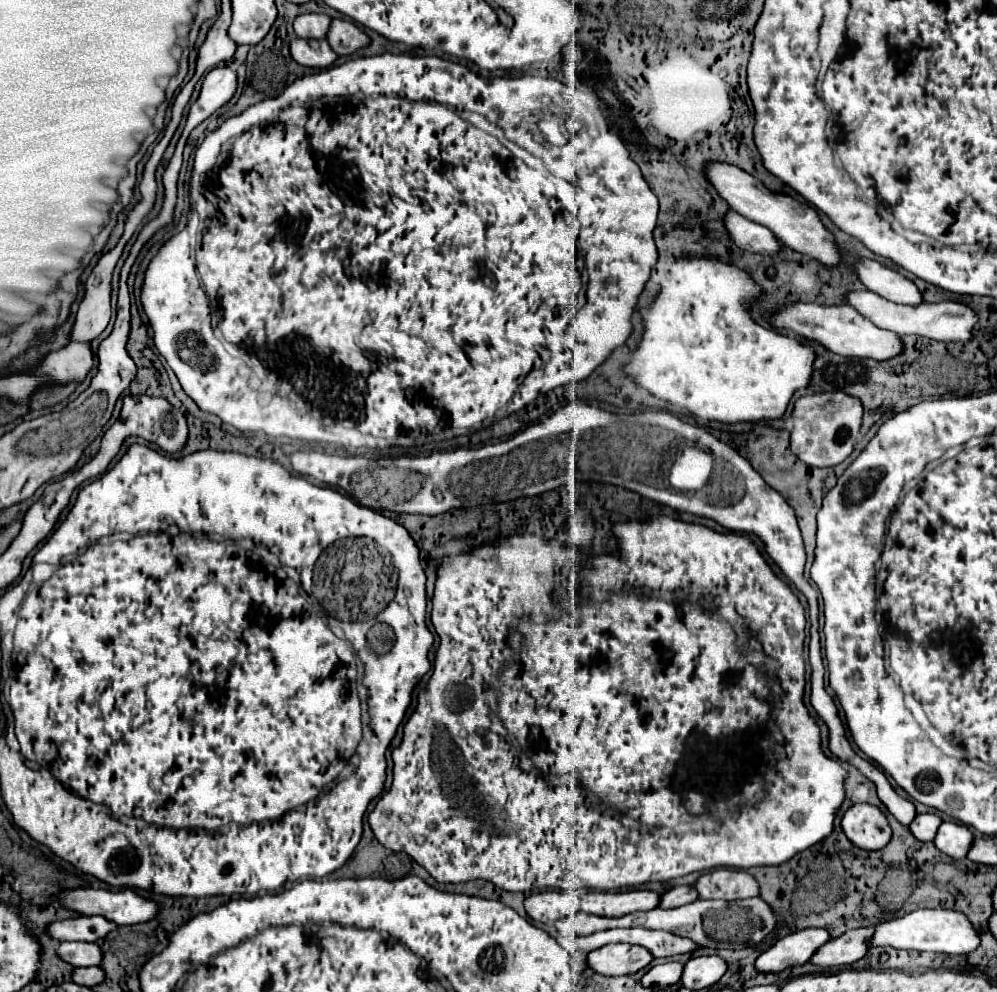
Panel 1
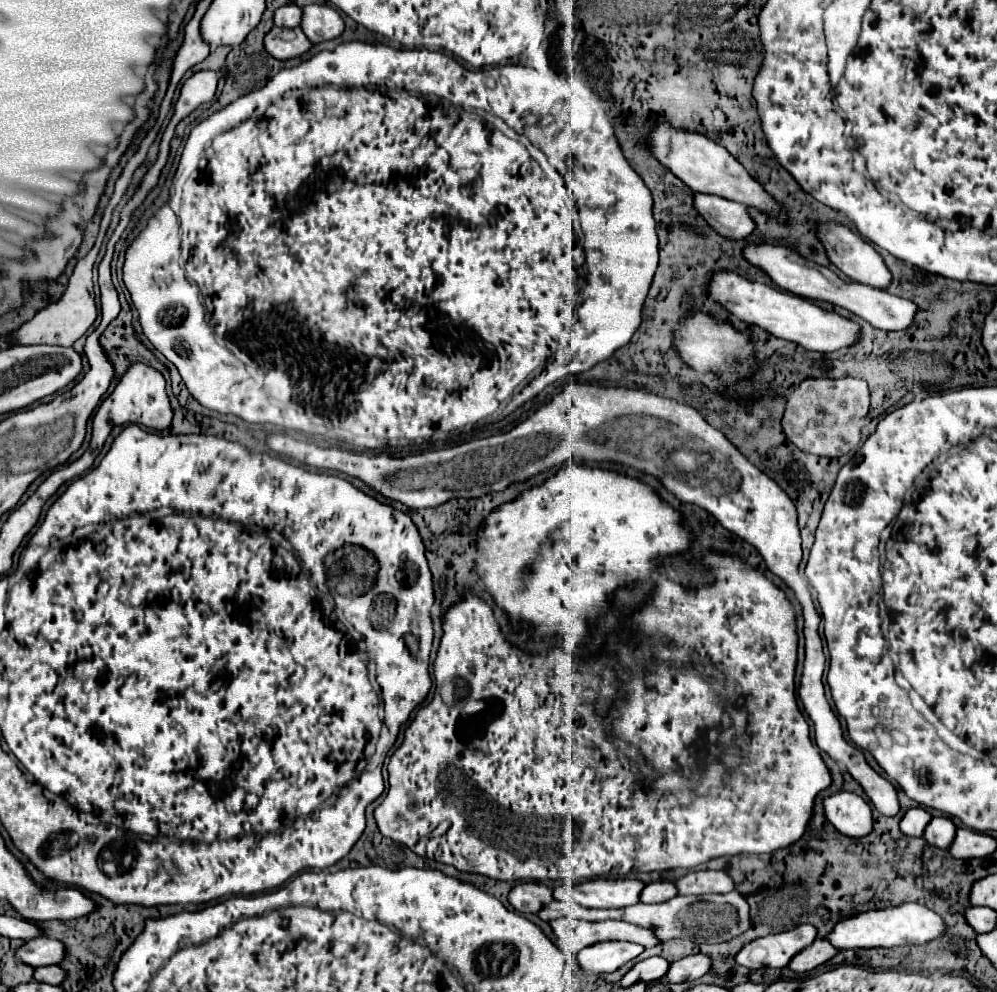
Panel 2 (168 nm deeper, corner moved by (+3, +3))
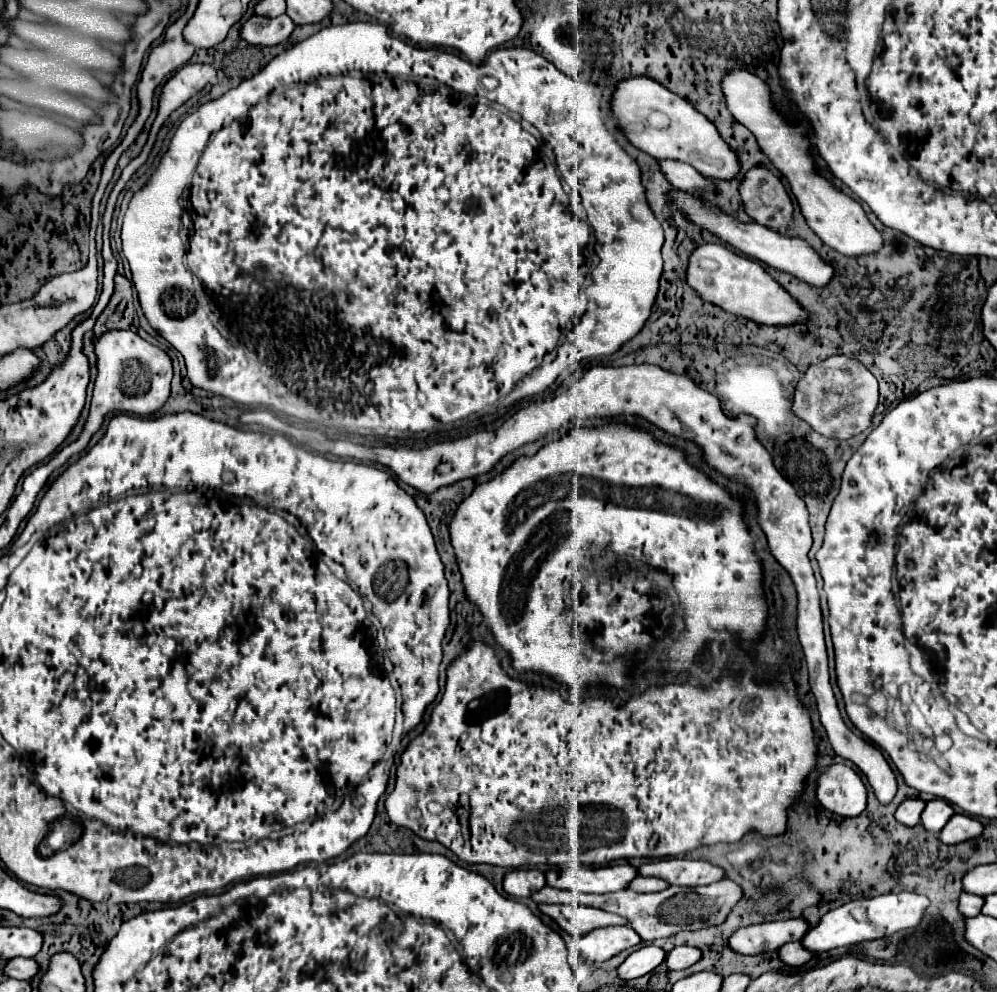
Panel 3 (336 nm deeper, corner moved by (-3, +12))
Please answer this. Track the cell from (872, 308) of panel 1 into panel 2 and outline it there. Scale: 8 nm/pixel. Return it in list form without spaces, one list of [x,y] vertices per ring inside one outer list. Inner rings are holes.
[[[747,244],[747,248],[743,250],[743,256],[751,264],[763,268],[771,276],[771,280],[777,286],[781,286],[783,290],[793,292],[803,298],[809,298],[809,300],[825,300],[835,306],[841,306],[841,308],[857,314],[859,318],[863,318],[865,322],[869,322],[873,328],[879,328],[879,330],[907,330],[913,324],[915,314],[919,310],[917,304],[913,304],[911,300],[893,296],[885,290],[877,290],[877,288],[871,288],[871,286],[859,284],[859,282],[845,282],[829,268],[813,264],[813,262],[801,258],[797,252],[783,248],[783,246]]]

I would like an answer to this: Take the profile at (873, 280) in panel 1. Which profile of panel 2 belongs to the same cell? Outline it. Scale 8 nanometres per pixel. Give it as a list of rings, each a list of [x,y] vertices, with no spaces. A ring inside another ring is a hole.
[[[827,224],[827,226],[821,226],[819,228],[819,238],[821,242],[825,244],[827,248],[827,254],[829,254],[829,260],[843,272],[847,274],[851,280],[855,282],[861,282],[861,284],[869,284],[873,288],[879,288],[879,290],[887,290],[891,286],[891,272],[889,268],[885,266],[883,258],[877,254],[877,250],[863,242],[857,234],[853,234],[849,228],[845,226],[837,226],[837,224]]]

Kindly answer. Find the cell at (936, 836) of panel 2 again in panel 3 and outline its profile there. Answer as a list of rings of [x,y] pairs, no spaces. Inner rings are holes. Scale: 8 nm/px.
[[[931,799],[925,803],[925,809],[921,813],[921,825],[933,833],[939,833],[951,815],[953,815],[953,807],[947,801]]]

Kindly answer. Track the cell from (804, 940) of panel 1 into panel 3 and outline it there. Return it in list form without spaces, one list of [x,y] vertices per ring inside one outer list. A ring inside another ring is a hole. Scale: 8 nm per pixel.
[[[805,919],[769,921],[737,929],[729,937],[729,947],[741,955],[757,955],[765,951],[777,951],[789,941],[801,941],[809,929]]]

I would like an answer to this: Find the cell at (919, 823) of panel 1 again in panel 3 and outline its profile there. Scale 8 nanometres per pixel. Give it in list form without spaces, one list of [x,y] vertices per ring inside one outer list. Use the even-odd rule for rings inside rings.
[[[905,799],[895,811],[895,819],[907,827],[913,827],[919,823],[923,807],[925,807],[925,801],[921,799]]]

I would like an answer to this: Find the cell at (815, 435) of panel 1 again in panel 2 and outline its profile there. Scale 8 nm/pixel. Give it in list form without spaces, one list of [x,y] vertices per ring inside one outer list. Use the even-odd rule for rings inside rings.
[[[855,378],[843,380],[803,380],[787,398],[783,414],[783,432],[787,440],[805,454],[839,458],[859,444],[859,420],[869,410],[867,382]]]

